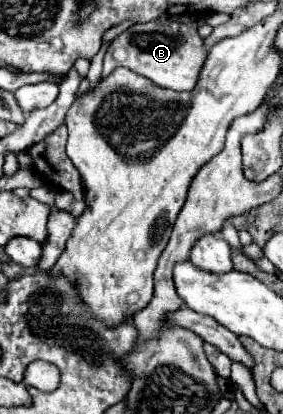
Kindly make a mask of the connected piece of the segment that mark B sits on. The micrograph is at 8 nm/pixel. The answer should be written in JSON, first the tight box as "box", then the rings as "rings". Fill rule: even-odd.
{"box":[103,19,209,91],"rings":[[[157,19],[151,23],[137,23],[129,27],[109,45],[103,59],[103,75],[109,75],[115,67],[127,67],[159,87],[173,91],[191,91],[191,87],[195,87],[199,79],[207,55],[209,49],[205,47],[205,41],[195,27],[173,19]]]}

